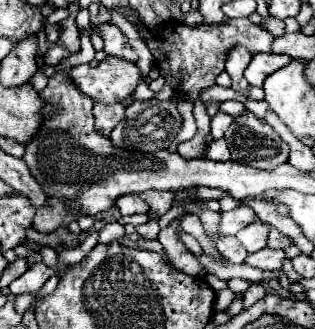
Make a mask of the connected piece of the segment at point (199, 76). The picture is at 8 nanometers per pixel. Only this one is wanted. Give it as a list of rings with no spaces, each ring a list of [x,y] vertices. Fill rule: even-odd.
[[[238,18],[238,22],[224,22],[216,26],[186,26],[182,22],[164,22],[156,32],[150,32],[150,38],[158,42],[158,50],[162,58],[168,62],[168,72],[162,74],[162,78],[180,94],[188,96],[194,100],[194,118],[198,124],[196,136],[192,139],[179,144],[177,151],[184,158],[200,158],[204,156],[204,140],[210,134],[210,116],[206,114],[206,106],[200,100],[200,92],[216,84],[216,76],[224,70],[226,54],[232,50],[232,46],[244,46],[250,54],[256,52],[272,52],[272,40],[274,36],[258,24],[252,24],[248,18]]]

